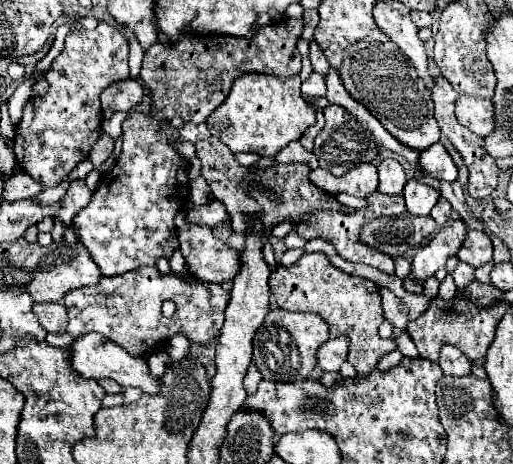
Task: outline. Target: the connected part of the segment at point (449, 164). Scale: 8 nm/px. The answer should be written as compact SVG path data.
M441 142L429 146L429 150L423 150L423 154L419 156L419 166L425 174L437 180L457 180L457 166Z

